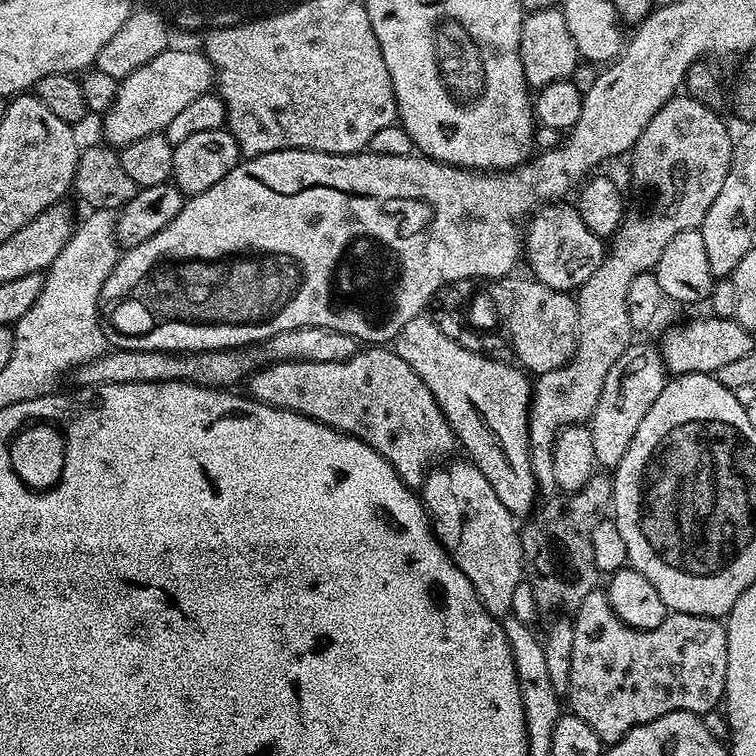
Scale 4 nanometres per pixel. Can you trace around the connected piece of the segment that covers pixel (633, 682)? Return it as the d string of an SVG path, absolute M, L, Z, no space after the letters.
M597 590L575 609L572 620L574 654L570 658L570 686L566 704L571 715L582 718L605 745L616 744L630 730L671 712L706 713L724 700L728 629L715 616L695 616L672 612L654 630L632 628L612 613L608 597Z

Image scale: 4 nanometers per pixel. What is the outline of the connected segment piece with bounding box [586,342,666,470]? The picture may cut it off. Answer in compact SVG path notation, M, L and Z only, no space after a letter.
M632 343L622 358L610 366L610 374L606 374L606 383L602 386L602 398L598 398L598 406L594 406L594 414L586 424L594 441L594 458L601 469L614 470L622 458L626 458L626 450L630 450L630 442L634 442L642 418L646 418L650 406L658 402L658 394L662 394L665 383L664 359L655 343Z

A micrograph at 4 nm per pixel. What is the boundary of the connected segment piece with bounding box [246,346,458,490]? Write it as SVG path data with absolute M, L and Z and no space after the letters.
M388 346L365 347L346 362L277 360L253 372L246 388L254 400L308 416L358 438L382 454L398 478L413 490L423 485L433 466L447 461L458 448L452 427L426 390L426 382Z

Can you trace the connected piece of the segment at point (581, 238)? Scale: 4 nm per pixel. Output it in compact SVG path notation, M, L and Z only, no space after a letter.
M548 202L527 221L522 252L535 279L559 292L571 293L581 288L586 278L598 270L606 255L606 244L601 237L586 230L586 222L582 222L571 203Z

